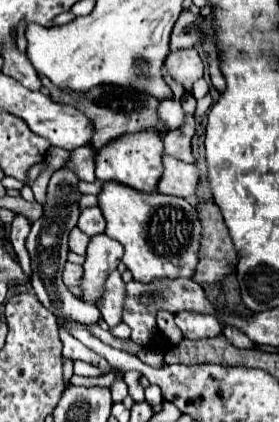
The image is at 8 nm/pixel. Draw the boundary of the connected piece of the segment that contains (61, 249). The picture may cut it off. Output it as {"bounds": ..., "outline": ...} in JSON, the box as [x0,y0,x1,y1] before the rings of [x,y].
{"bounds":[27,168,99,324],"outline":[[[61,168],[51,176],[49,188],[47,188],[47,198],[43,202],[43,216],[41,220],[35,220],[31,226],[31,232],[27,236],[27,250],[31,254],[31,284],[35,290],[35,296],[39,302],[49,308],[57,318],[67,318],[79,324],[97,324],[99,320],[99,310],[93,304],[87,304],[79,298],[75,298],[69,288],[63,284],[63,266],[67,262],[67,236],[75,228],[77,218],[79,218],[79,200],[81,192],[77,188],[79,178],[71,168]]]}

